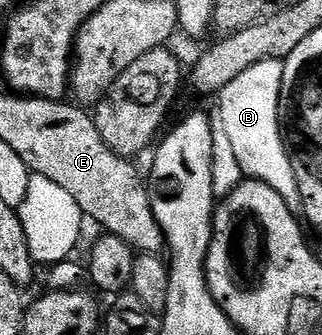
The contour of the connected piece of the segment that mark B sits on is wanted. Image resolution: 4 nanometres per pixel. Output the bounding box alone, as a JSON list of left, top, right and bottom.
[217,60,306,217]

